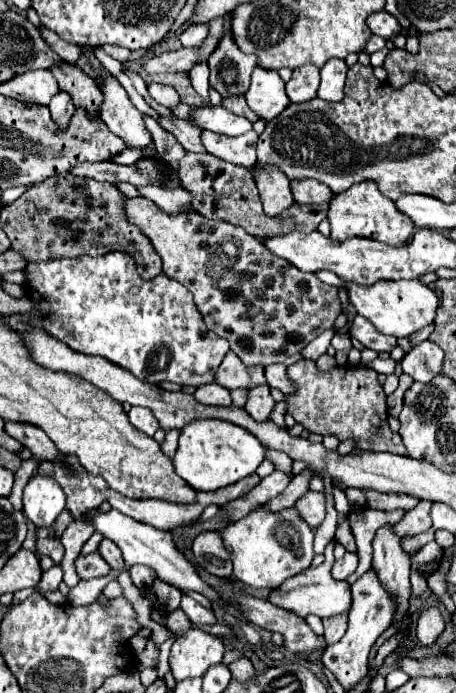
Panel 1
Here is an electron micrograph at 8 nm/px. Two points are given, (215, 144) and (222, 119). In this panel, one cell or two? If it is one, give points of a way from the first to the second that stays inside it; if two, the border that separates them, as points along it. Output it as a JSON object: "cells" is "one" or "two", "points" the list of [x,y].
{"cells":"two","points":[[202,130],[213,131],[214,133],[227,136],[240,136],[248,133],[248,131],[253,130]]}

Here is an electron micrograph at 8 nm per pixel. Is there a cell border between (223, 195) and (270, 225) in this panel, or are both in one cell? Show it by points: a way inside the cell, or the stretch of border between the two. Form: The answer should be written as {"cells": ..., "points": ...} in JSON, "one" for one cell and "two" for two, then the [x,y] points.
{"cells":"one","points":[[243,217]]}

